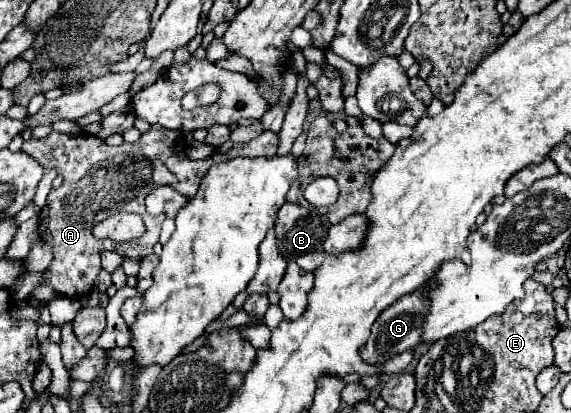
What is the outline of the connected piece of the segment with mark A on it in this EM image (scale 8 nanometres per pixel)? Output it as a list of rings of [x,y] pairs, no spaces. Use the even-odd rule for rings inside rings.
[[[152,125],[146,133],[142,133],[140,141],[124,143],[120,147],[108,147],[104,141],[98,141],[92,135],[68,137],[66,133],[52,131],[44,139],[24,141],[22,151],[32,155],[42,167],[58,169],[64,177],[60,189],[50,191],[44,209],[40,211],[40,237],[54,251],[54,261],[46,269],[46,279],[42,285],[48,285],[70,299],[82,299],[92,291],[94,281],[100,273],[100,251],[110,249],[118,251],[122,257],[144,259],[152,253],[152,247],[158,243],[160,225],[164,217],[152,217],[146,213],[144,199],[146,195],[162,185],[172,185],[184,197],[194,197],[198,185],[210,165],[230,161],[230,157],[274,157],[278,149],[278,135],[272,131],[264,131],[260,137],[250,143],[236,143],[230,151],[212,155],[204,161],[192,161],[186,155],[186,143],[182,133],[174,133],[170,129],[162,129],[160,125]],[[114,213],[144,213],[146,233],[134,241],[110,241],[96,239],[92,235],[92,227]]]

